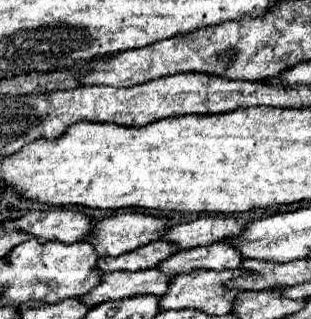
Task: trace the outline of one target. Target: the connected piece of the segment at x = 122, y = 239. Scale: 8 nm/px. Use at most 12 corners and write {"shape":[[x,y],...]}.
{"shape":[[124,212],[100,220],[86,238],[100,256],[156,242],[168,216]]}

